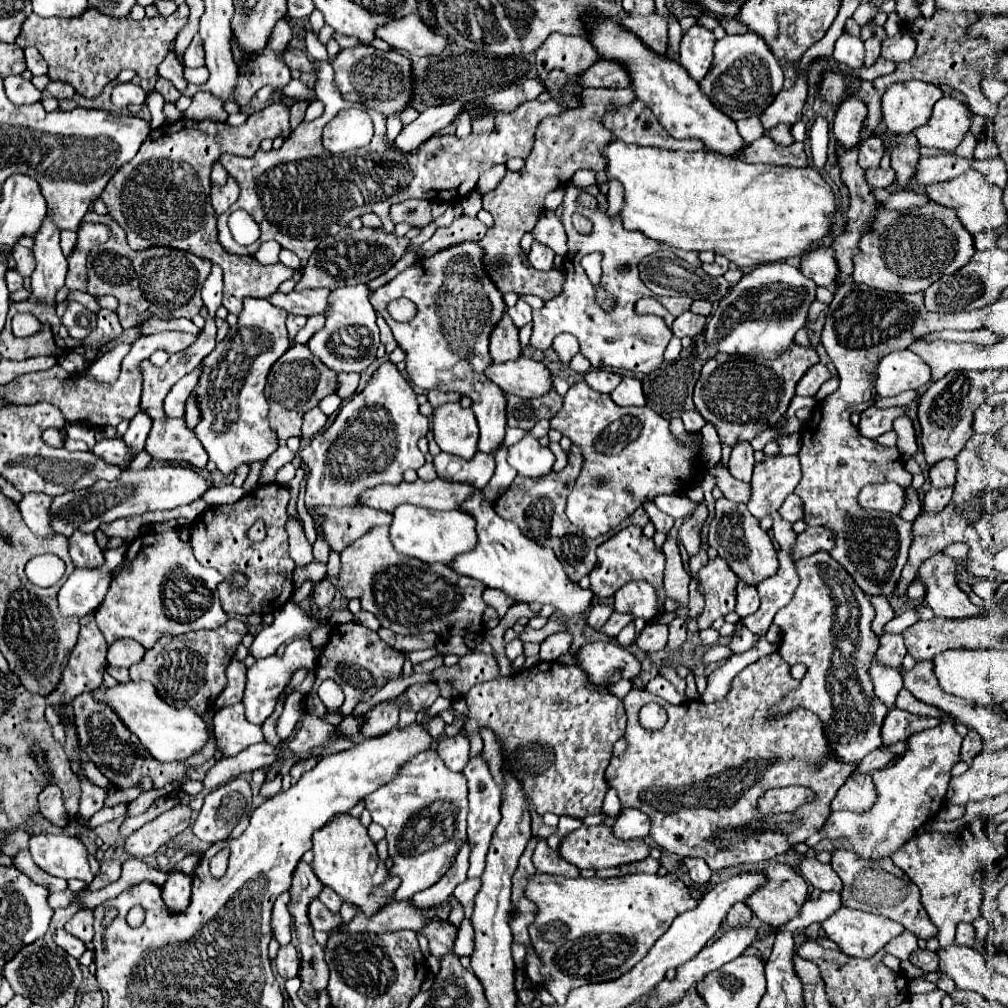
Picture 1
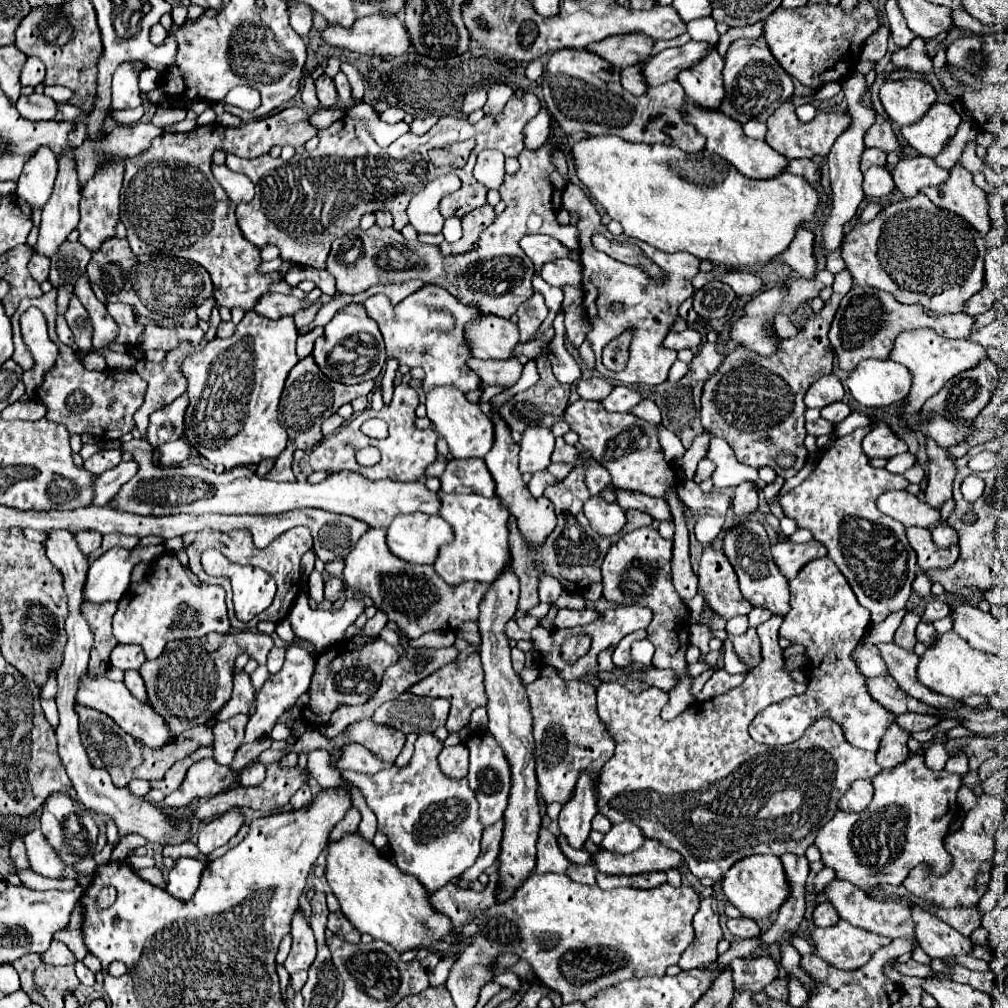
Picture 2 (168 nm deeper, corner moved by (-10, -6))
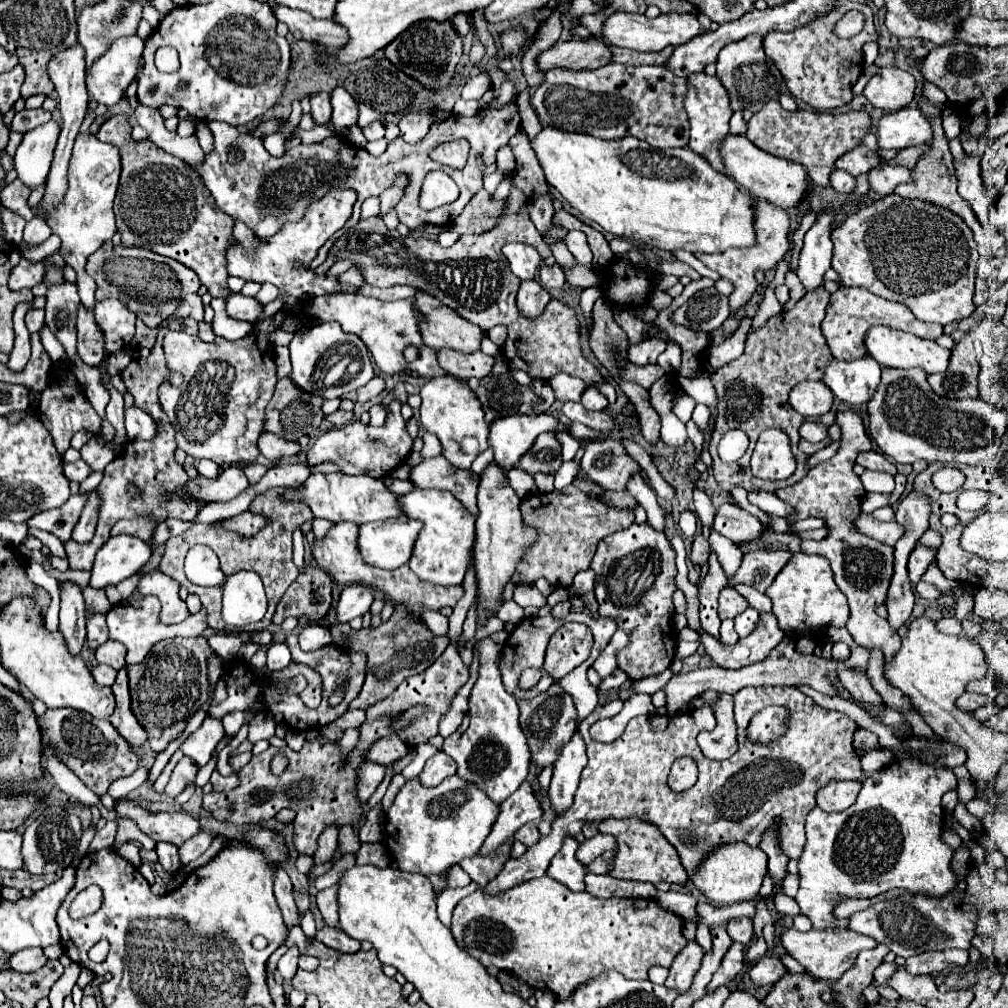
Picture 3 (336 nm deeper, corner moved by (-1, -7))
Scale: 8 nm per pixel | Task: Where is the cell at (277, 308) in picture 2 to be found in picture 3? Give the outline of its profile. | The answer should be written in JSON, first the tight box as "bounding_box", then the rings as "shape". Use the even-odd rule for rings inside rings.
{"bounding_box":[227,294,265,324],"shape":[[[233,294],[231,298],[227,298],[227,314],[235,320],[247,320],[253,324],[263,314],[263,308],[265,306],[259,300],[243,294]]]}

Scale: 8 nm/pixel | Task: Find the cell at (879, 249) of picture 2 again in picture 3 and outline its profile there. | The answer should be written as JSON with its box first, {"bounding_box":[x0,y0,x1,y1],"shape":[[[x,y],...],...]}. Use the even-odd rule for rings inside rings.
{"bounding_box":[833,194,977,324],"shape":[[[897,194],[885,196],[871,206],[849,216],[833,230],[833,270],[839,274],[843,286],[863,286],[877,296],[905,304],[919,320],[949,324],[973,314],[975,272],[977,272],[977,242],[971,228],[951,210],[923,202],[909,200]]]}

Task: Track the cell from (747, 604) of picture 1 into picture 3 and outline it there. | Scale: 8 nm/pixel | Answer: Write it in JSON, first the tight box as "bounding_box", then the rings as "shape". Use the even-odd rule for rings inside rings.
{"bounding_box":[735,608,759,638],"shape":[[[747,608],[745,612],[741,612],[735,618],[735,632],[739,634],[739,638],[745,638],[745,636],[749,636],[755,630],[757,618],[759,618],[759,612],[755,608]]]}

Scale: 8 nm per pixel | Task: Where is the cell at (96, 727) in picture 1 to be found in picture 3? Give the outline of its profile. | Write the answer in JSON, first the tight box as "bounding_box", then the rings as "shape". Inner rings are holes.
{"bounding_box":[39,710,141,796],"shape":[[[47,710],[45,716],[39,720],[39,726],[43,732],[43,744],[47,740],[53,742],[59,760],[63,760],[97,796],[107,792],[111,782],[115,782],[117,778],[131,776],[141,762],[139,752],[133,750],[133,746],[117,730],[113,730],[111,722],[97,720],[81,710]]]}

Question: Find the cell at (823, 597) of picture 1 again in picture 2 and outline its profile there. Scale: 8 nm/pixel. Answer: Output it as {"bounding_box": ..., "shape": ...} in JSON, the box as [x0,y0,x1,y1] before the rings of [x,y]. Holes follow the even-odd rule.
{"bounding_box":[750,557,894,753],"shape":[[[828,557],[806,563],[796,579],[788,581],[792,611],[784,617],[780,637],[790,643],[802,643],[806,657],[810,659],[810,683],[806,693],[768,705],[750,723],[750,735],[764,745],[787,745],[798,740],[808,725],[822,717],[834,719],[850,745],[876,753],[880,739],[894,715],[878,705],[864,687],[864,677],[856,669],[852,653],[862,643],[862,637],[870,625],[870,611],[864,609],[844,575]]]}

